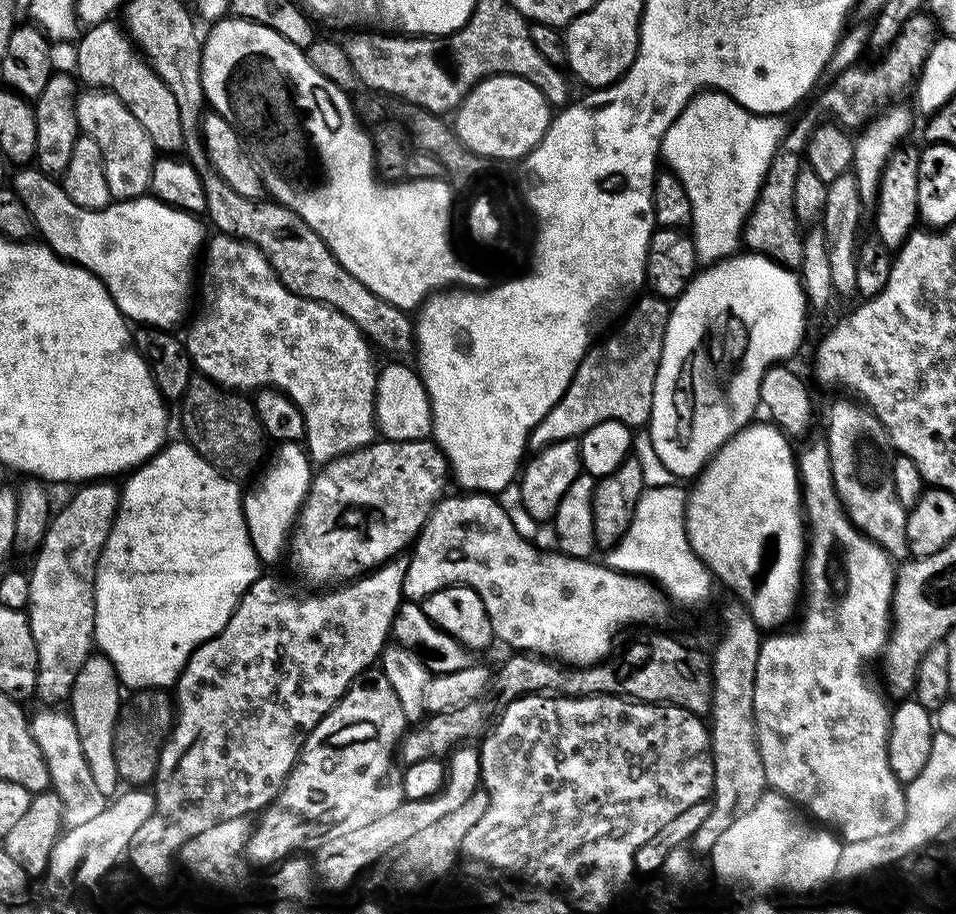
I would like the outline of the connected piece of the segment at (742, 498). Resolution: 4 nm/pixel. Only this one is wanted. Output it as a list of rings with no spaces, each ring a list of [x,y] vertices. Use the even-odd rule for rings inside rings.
[[[753,422],[747,428],[740,429],[735,432],[730,439],[719,448],[708,461],[703,472],[695,477],[696,484],[686,496],[686,519],[688,521],[688,541],[692,544],[692,549],[698,553],[701,560],[704,561],[708,571],[712,573],[717,581],[720,580],[726,587],[730,588],[737,596],[735,596],[751,613],[757,628],[761,630],[776,630],[781,626],[787,625],[788,619],[792,616],[792,611],[797,611],[798,601],[802,596],[802,577],[806,572],[806,513],[802,503],[802,485],[800,483],[800,470],[798,467],[798,456],[792,452],[793,441],[789,439],[785,433],[781,432],[775,424],[765,422]]]

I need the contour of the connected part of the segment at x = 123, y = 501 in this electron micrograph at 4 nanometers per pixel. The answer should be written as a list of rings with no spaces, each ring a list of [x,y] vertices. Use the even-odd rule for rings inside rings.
[[[165,443],[160,451],[155,452],[150,459],[139,468],[135,469],[127,477],[128,480],[120,488],[120,505],[116,511],[116,517],[112,520],[112,529],[104,543],[104,549],[100,551],[100,561],[96,564],[96,613],[94,614],[94,626],[96,627],[95,647],[109,660],[116,671],[116,679],[125,689],[139,690],[142,688],[171,689],[184,663],[190,658],[190,654],[200,644],[204,644],[211,636],[216,636],[226,626],[230,614],[238,606],[238,602],[252,583],[262,574],[262,562],[252,545],[252,539],[246,526],[244,517],[244,497],[242,488],[235,484],[231,475],[225,474],[212,463],[199,456],[192,449],[191,444]]]

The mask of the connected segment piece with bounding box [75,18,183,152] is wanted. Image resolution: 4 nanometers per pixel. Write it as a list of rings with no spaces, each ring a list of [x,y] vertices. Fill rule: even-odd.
[[[112,18],[102,20],[87,29],[88,33],[84,36],[85,44],[80,44],[76,48],[75,75],[81,81],[84,79],[85,85],[103,86],[112,91],[142,124],[142,128],[150,135],[150,140],[157,151],[167,151],[168,140],[178,142],[183,139],[181,111],[178,110],[177,99],[174,98],[168,84],[162,82],[152,65],[135,46],[132,37],[114,21],[115,19]],[[95,40],[100,43],[97,52]]]

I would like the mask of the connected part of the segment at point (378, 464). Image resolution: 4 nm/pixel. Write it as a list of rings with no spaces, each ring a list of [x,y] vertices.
[[[380,438],[356,452],[347,452],[345,456],[328,461],[313,475],[287,541],[286,556],[292,559],[297,574],[305,576],[312,584],[332,586],[363,576],[365,572],[387,564],[393,556],[401,555],[415,541],[438,501],[445,495],[447,484],[450,484],[448,459],[431,438]]]

